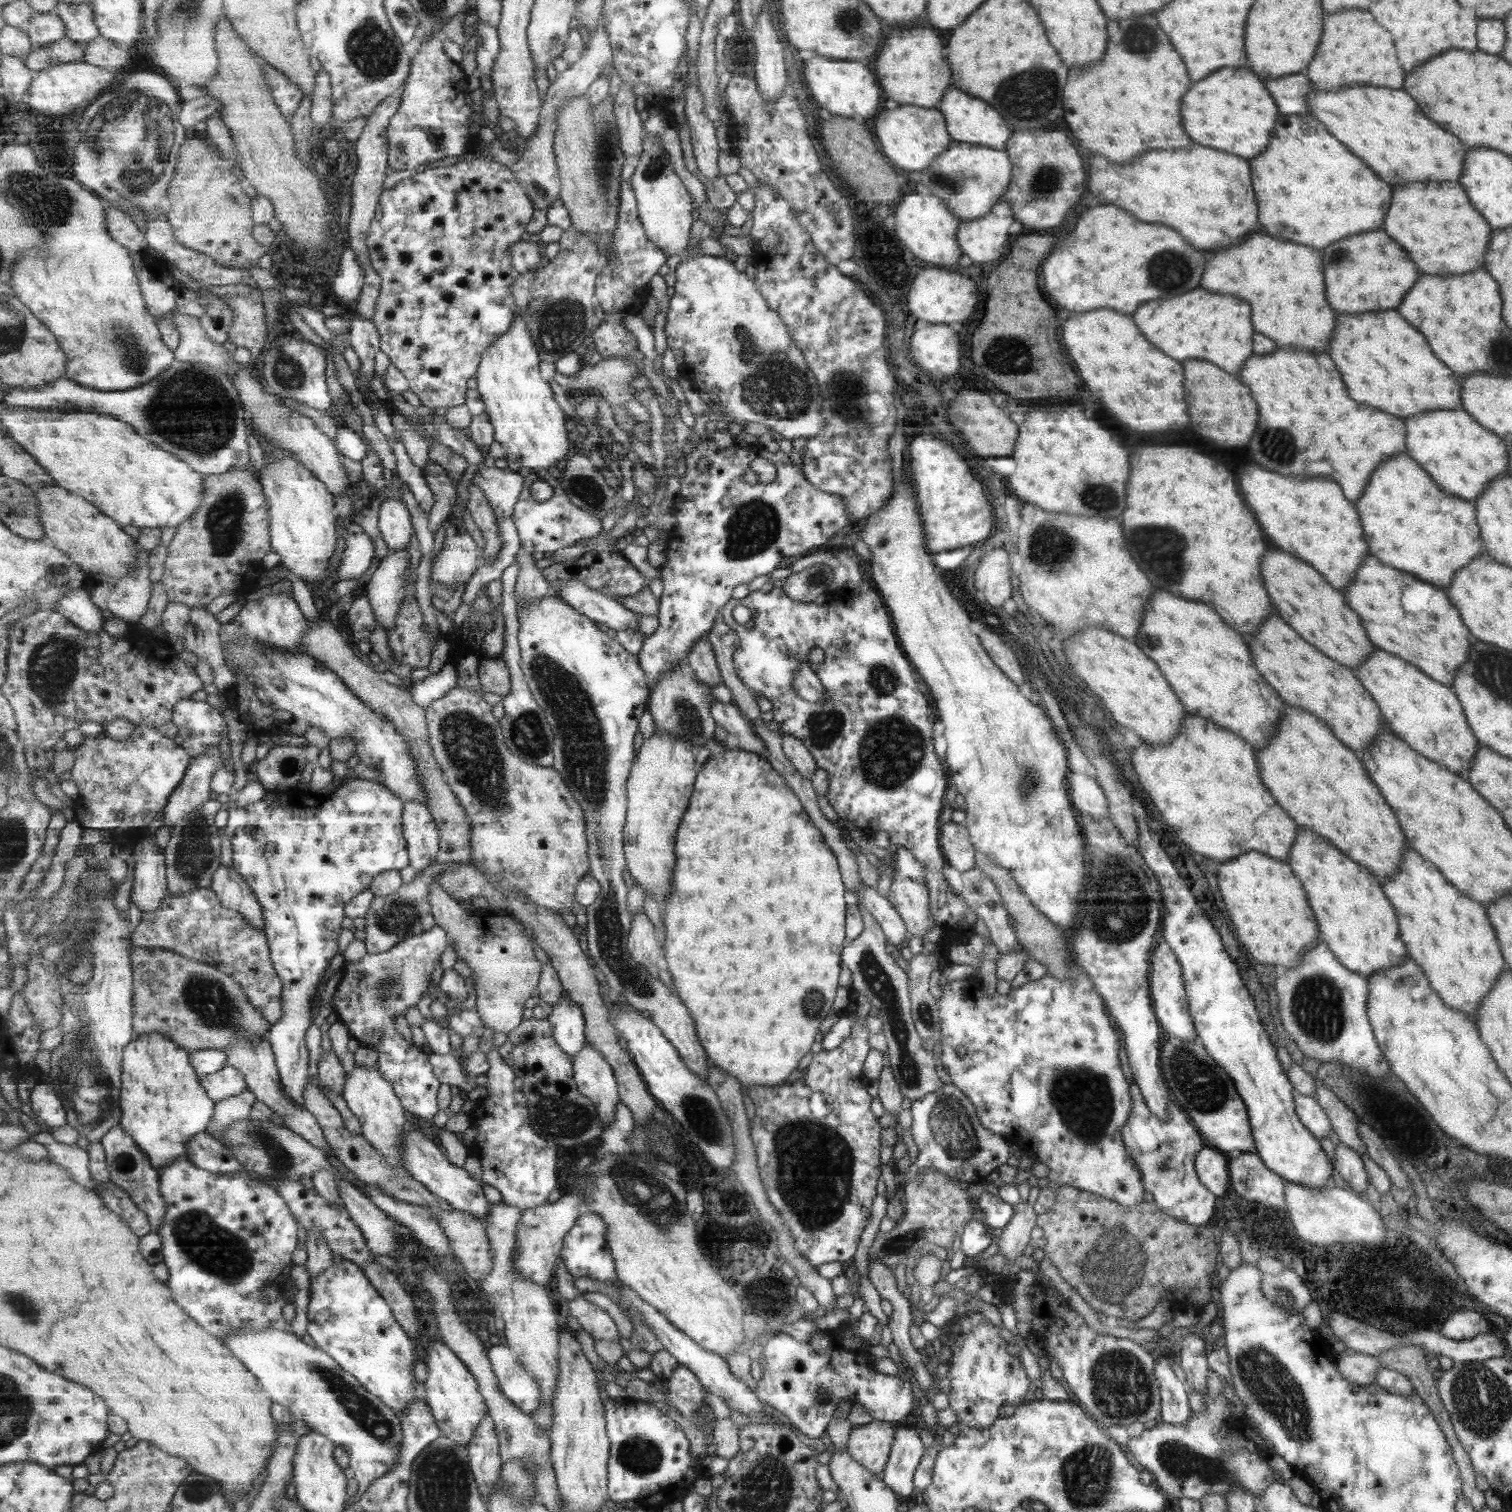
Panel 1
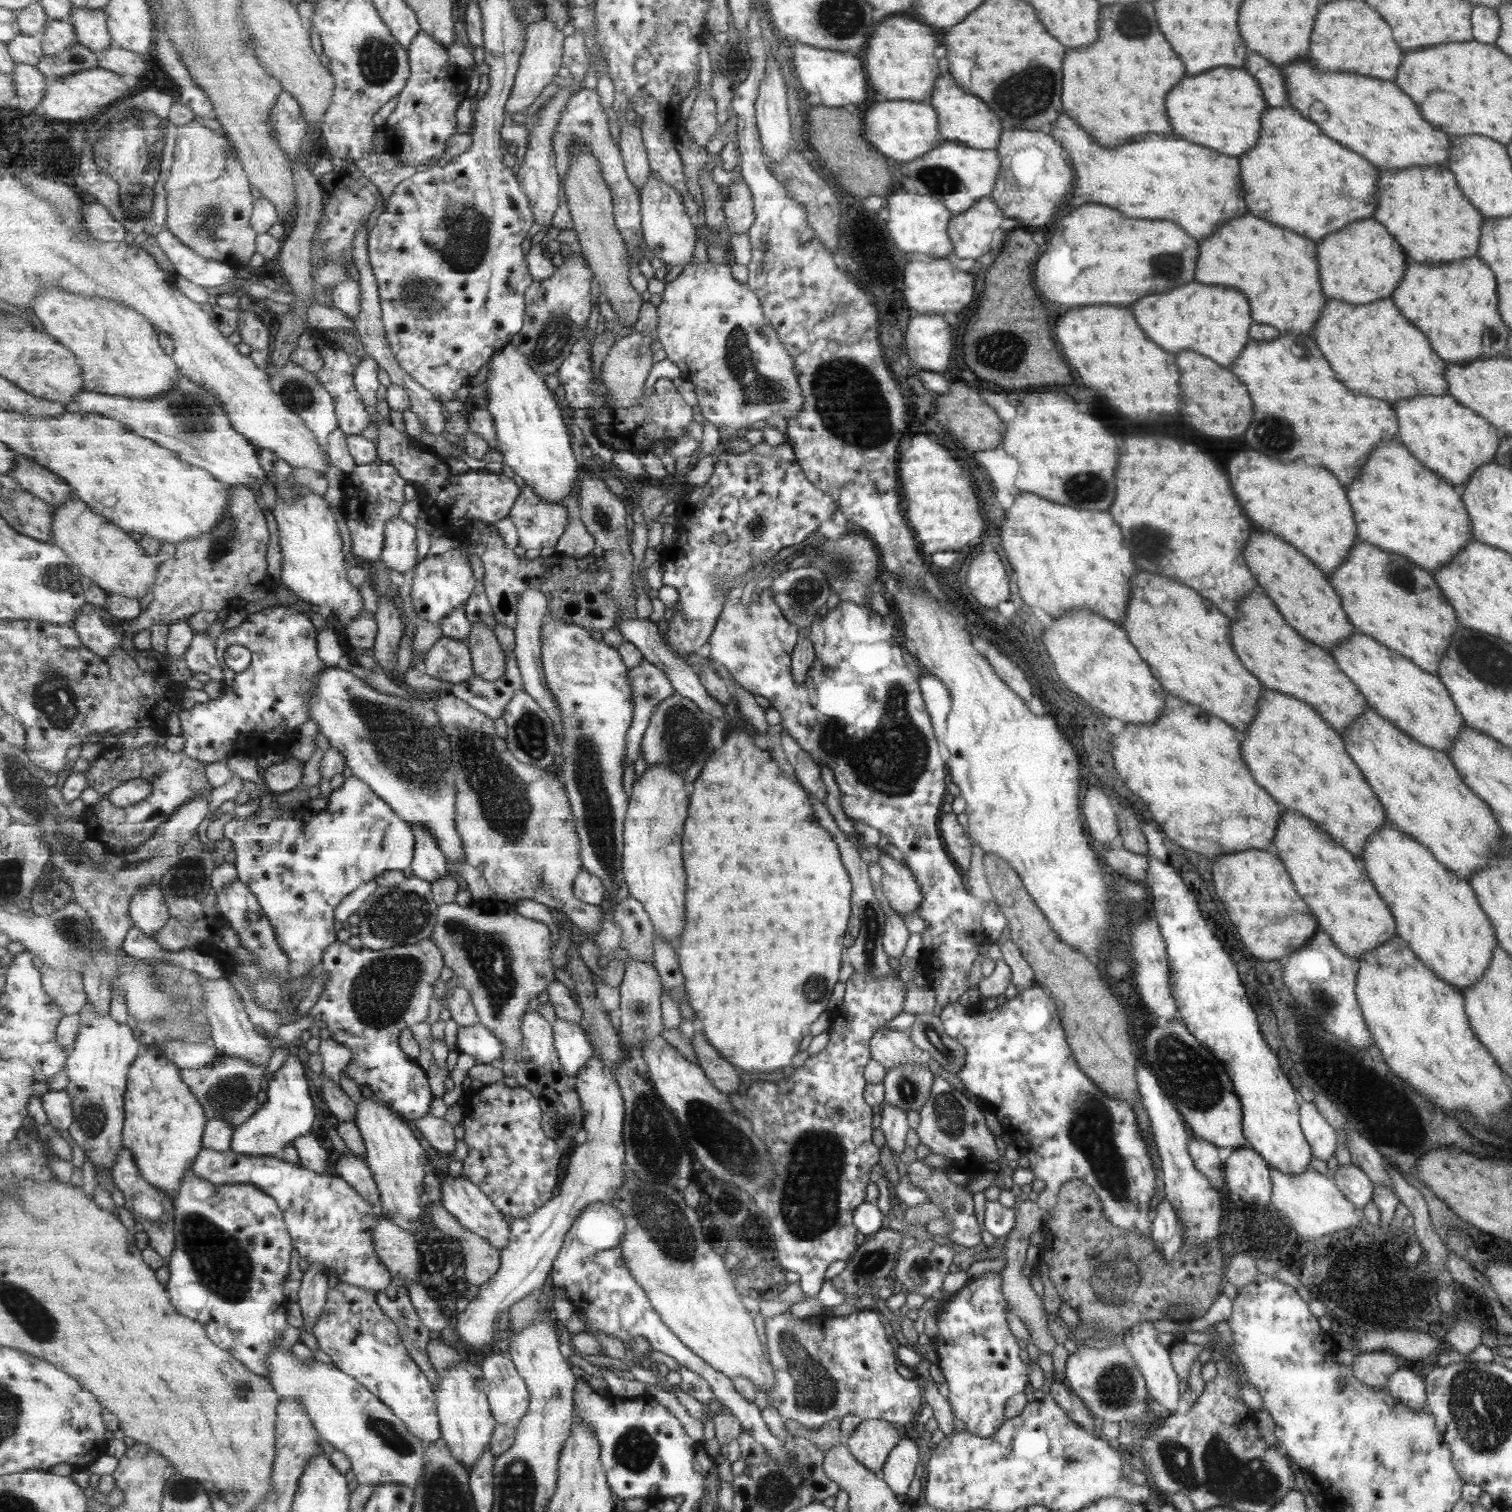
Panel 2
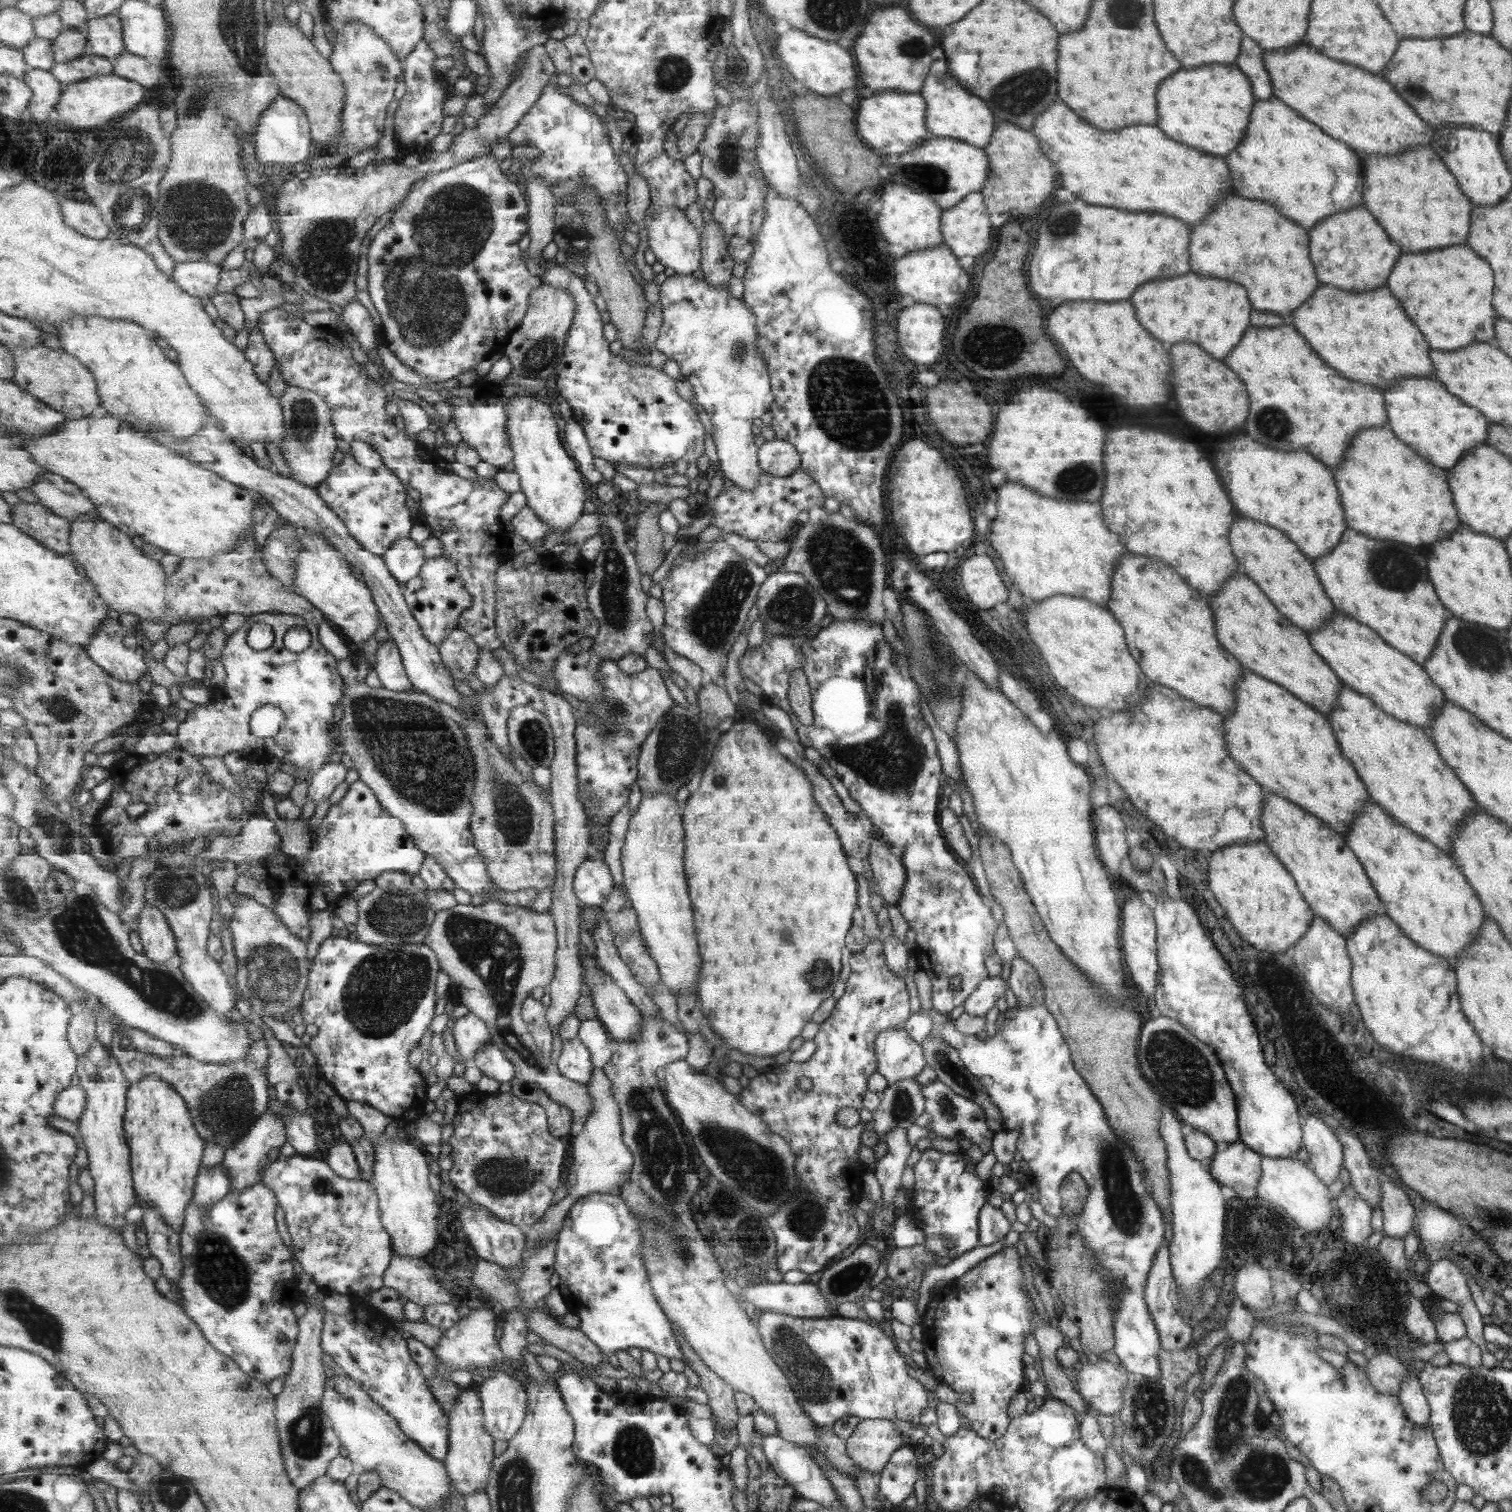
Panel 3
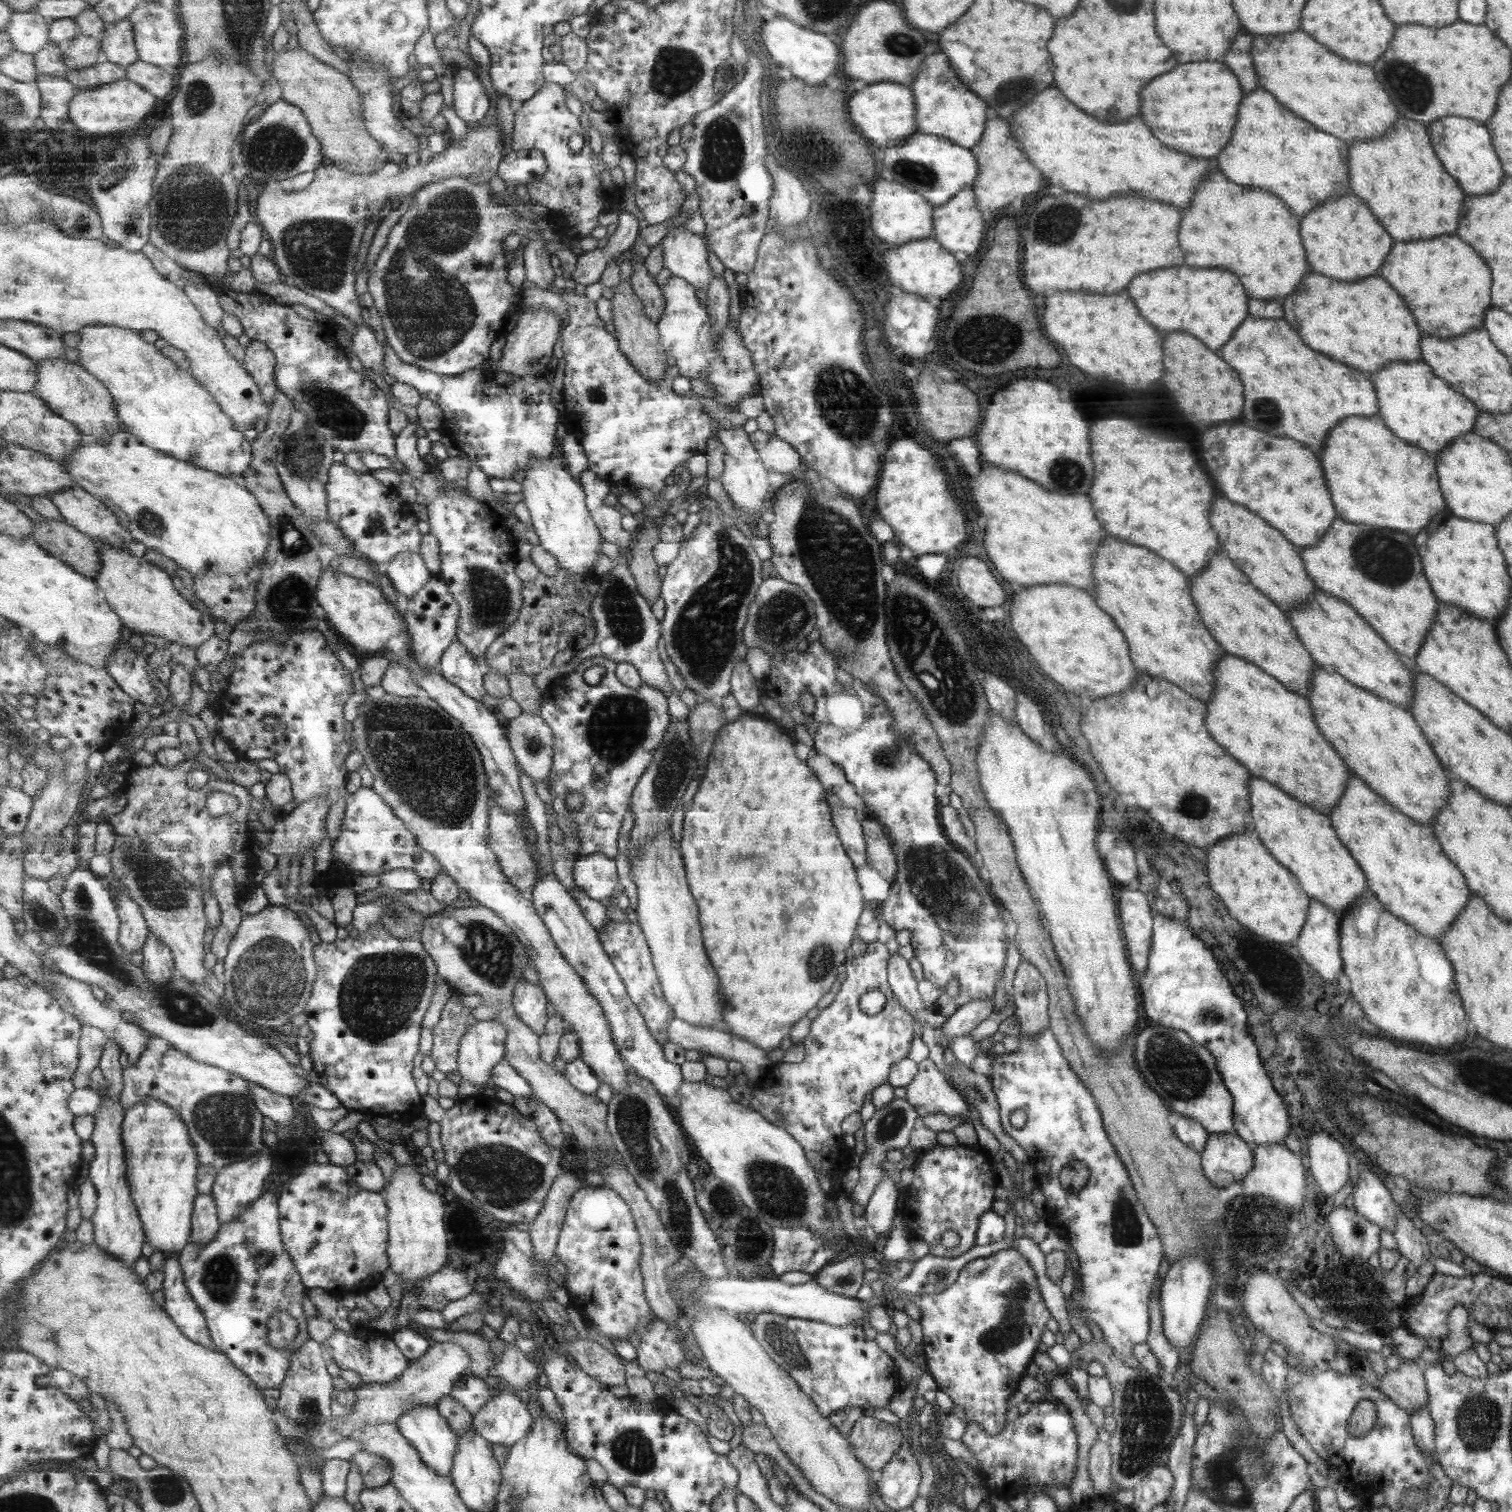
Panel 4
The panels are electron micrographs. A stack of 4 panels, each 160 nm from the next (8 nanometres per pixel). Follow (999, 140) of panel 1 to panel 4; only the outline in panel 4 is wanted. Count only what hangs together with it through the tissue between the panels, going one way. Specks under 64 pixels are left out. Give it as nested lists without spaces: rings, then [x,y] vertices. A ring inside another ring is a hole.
[[[929,54],[925,64],[917,67],[915,79],[908,87],[914,97],[917,132],[945,137],[961,148],[971,149],[980,142],[987,106],[957,80],[945,54]]]

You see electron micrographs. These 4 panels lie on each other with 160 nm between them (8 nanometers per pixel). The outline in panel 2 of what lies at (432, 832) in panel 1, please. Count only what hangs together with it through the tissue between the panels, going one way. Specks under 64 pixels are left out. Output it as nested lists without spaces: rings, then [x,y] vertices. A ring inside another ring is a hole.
[[[422,824],[413,825],[416,851],[412,862],[413,874],[423,881],[433,883],[449,874],[451,866],[437,839]]]

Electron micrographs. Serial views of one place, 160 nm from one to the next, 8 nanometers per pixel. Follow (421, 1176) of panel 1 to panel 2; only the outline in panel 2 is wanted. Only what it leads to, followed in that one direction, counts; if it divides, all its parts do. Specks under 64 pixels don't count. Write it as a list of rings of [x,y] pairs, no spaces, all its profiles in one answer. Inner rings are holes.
[[[447,1172],[441,1182],[442,1205],[456,1217],[461,1226],[470,1230],[477,1236],[482,1236],[487,1242],[490,1242],[495,1248],[500,1250],[509,1246],[512,1239],[511,1223],[507,1222],[504,1212],[501,1212],[496,1204],[472,1181],[463,1176],[453,1178]]]

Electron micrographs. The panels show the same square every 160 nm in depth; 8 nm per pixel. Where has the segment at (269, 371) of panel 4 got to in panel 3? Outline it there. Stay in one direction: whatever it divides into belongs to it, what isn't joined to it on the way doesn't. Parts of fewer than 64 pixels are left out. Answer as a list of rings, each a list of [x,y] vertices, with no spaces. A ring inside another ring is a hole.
[[[258,328],[250,330],[250,343],[244,353],[255,364],[257,376],[267,383],[272,377],[274,368],[278,366],[278,360]]]

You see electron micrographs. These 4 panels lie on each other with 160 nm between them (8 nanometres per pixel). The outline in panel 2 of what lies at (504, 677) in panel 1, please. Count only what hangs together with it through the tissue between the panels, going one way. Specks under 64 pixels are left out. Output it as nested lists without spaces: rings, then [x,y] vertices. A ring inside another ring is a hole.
[[[482,622],[473,624],[467,643],[472,652],[475,675],[494,681],[505,674],[507,668],[505,651],[490,626]]]

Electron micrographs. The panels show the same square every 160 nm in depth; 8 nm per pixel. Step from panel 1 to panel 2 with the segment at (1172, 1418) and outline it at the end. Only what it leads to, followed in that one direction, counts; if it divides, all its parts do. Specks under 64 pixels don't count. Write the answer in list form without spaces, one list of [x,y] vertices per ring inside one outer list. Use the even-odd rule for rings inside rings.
[[[1143,1321],[1132,1324],[1127,1332],[1120,1337],[1120,1342],[1127,1345],[1132,1360],[1135,1360],[1135,1365],[1140,1368],[1147,1384],[1148,1395],[1154,1400],[1156,1407],[1163,1412],[1163,1416],[1169,1417],[1181,1410],[1179,1405],[1180,1393],[1178,1392],[1179,1379],[1177,1379],[1169,1360],[1168,1348],[1163,1347],[1157,1341],[1157,1334],[1152,1321]]]

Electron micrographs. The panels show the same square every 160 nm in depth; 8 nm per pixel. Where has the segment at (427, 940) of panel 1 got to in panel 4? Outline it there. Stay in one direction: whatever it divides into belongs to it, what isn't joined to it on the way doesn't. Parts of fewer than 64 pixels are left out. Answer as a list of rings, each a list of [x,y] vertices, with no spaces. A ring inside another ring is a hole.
[[[373,926],[365,934],[360,933],[359,938],[349,938],[344,940],[335,940],[331,944],[321,942],[315,949],[316,964],[319,969],[319,975],[314,986],[312,998],[304,1014],[308,1016],[307,1024],[314,1033],[314,1039],[310,1042],[310,1053],[313,1060],[313,1069],[317,1072],[321,1084],[328,1088],[339,1100],[342,1106],[368,1116],[380,1115],[403,1123],[415,1122],[424,1114],[424,1096],[419,1094],[415,1076],[413,1076],[413,1058],[419,1054],[419,1040],[421,1040],[421,1030],[425,1015],[432,1003],[433,995],[440,981],[439,968],[437,962],[427,953],[420,937],[407,940],[399,940],[387,930]]]

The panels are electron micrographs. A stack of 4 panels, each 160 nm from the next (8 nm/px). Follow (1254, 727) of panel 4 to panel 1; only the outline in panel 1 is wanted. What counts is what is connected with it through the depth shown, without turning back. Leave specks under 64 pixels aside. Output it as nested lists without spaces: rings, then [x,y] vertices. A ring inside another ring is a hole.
[[[1285,706],[1285,712],[1281,712],[1281,724],[1277,724],[1277,736],[1273,736],[1273,742],[1265,744],[1265,748],[1257,750],[1257,764],[1261,764],[1261,776],[1265,776],[1265,788],[1277,796],[1277,804],[1297,820],[1299,826],[1309,828],[1311,832],[1317,832],[1317,836],[1325,836],[1329,844],[1337,844],[1337,848],[1350,857],[1357,864],[1365,865],[1373,875],[1389,878],[1396,868],[1400,866],[1400,856],[1407,847],[1407,839],[1400,825],[1397,824],[1397,816],[1385,804],[1385,800],[1379,796],[1381,792],[1367,776],[1367,772],[1361,768],[1361,762],[1353,756],[1351,750],[1347,750],[1337,738],[1331,736],[1329,728],[1325,724],[1303,712],[1301,708]]]

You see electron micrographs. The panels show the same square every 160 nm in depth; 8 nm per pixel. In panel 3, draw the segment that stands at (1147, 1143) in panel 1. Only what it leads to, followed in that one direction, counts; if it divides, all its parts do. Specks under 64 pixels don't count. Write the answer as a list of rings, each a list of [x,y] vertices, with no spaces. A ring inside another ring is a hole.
[[[1160,1244],[1160,1251],[1156,1252],[1145,1283],[1145,1304],[1148,1304],[1156,1331],[1159,1332],[1160,1348],[1163,1350],[1183,1350],[1191,1340],[1191,1327],[1183,1323],[1181,1316],[1175,1312],[1175,1298],[1172,1296],[1174,1282],[1172,1267],[1168,1258],[1168,1247],[1165,1247],[1165,1244]]]

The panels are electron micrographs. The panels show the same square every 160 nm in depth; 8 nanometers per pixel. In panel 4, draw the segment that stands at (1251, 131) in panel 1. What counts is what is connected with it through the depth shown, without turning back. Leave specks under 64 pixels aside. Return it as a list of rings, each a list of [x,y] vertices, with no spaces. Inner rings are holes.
[[[1197,62],[1197,64],[1177,64],[1173,72],[1167,72],[1165,76],[1157,76],[1153,84],[1145,84],[1145,92],[1141,92],[1141,100],[1145,100],[1145,124],[1153,128],[1153,136],[1161,140],[1161,144],[1169,144],[1169,148],[1181,148],[1191,156],[1201,158],[1213,158],[1231,136],[1231,128],[1235,124],[1237,104],[1241,100],[1241,90],[1237,84],[1237,78],[1227,70],[1225,64],[1219,62]]]

